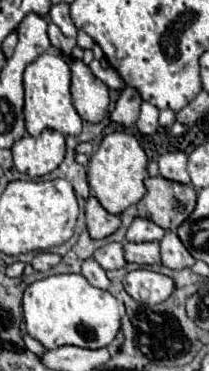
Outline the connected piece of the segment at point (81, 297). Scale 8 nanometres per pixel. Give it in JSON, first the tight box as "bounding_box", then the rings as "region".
{"bounding_box":[23,275,126,349],"region":[[[51,275],[31,283],[23,295],[23,311],[27,333],[45,349],[63,345],[107,347],[121,327],[121,315],[126,313],[123,303],[109,291],[93,287],[83,275]]]}

